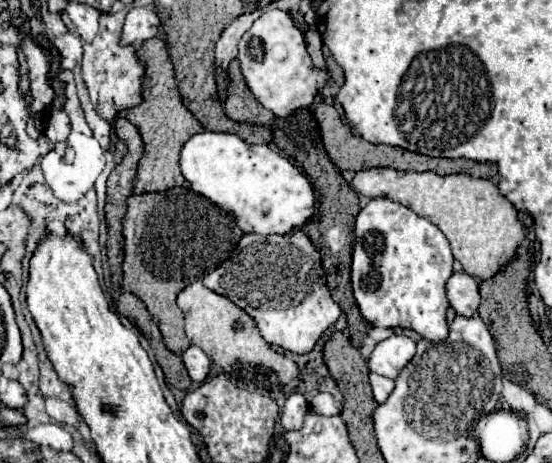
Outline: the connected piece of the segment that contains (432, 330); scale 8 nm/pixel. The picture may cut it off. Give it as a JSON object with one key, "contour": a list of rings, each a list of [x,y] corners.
{"contour":[[[377,197],[377,199],[371,199],[367,207],[363,207],[357,215],[357,221],[355,221],[355,247],[353,247],[353,265],[351,265],[351,285],[353,285],[353,293],[355,293],[355,299],[357,299],[357,305],[359,305],[359,311],[361,315],[373,325],[373,327],[407,327],[407,329],[413,329],[417,331],[423,339],[429,339],[429,341],[445,341],[447,339],[447,319],[445,319],[445,311],[449,307],[449,301],[447,301],[447,295],[445,295],[445,283],[447,279],[451,277],[453,269],[453,255],[451,255],[451,245],[447,241],[447,237],[441,233],[439,227],[435,227],[429,219],[417,215],[415,211],[411,211],[409,207],[405,205],[399,205],[387,197]]]}

